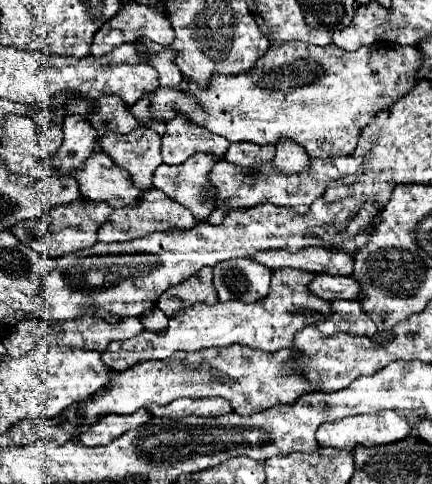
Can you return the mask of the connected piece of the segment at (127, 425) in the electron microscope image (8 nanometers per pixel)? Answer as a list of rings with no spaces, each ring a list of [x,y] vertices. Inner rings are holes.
[[[145,408],[129,416],[105,414],[105,418],[99,418],[99,422],[95,422],[89,430],[85,430],[85,434],[81,434],[79,442],[83,446],[103,446],[113,442],[113,438],[119,438],[121,434],[125,434],[125,430],[135,430],[135,426],[141,426],[149,420],[151,416],[147,414]]]

